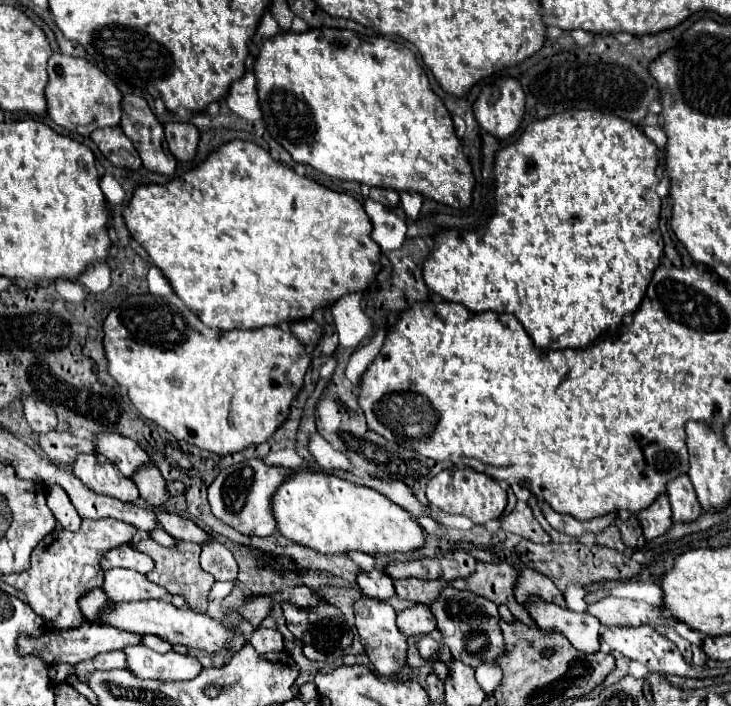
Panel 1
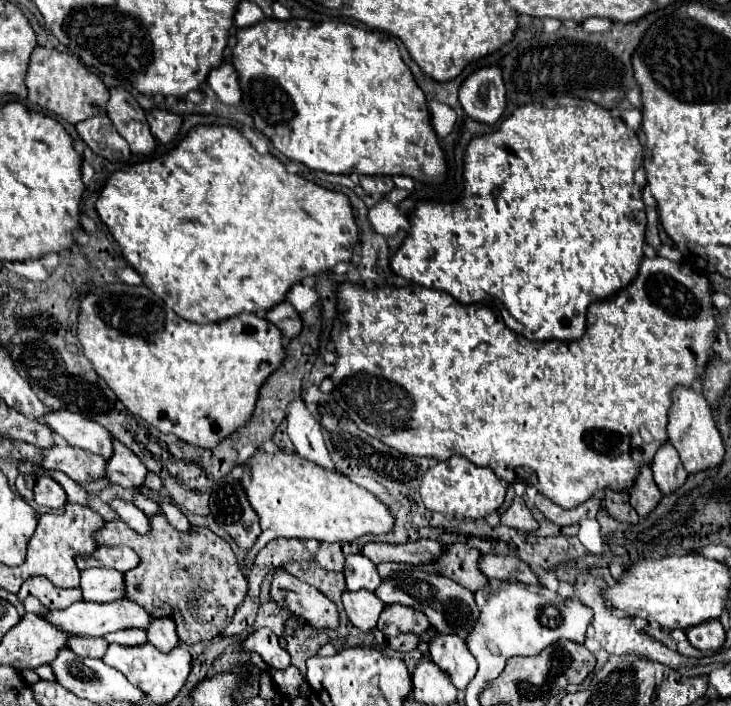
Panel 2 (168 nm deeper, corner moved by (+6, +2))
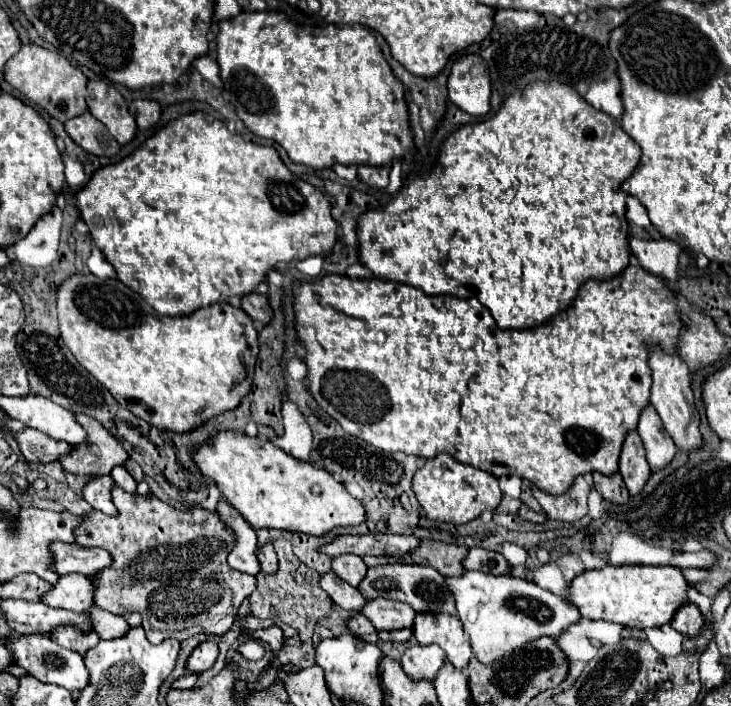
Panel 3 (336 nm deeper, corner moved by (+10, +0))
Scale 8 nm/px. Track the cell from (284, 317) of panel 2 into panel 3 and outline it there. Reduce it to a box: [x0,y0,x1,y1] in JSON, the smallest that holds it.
[241,292,271,322]

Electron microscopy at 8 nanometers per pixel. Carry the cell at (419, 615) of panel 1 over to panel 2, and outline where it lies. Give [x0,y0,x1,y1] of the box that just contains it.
[377,604,429,636]

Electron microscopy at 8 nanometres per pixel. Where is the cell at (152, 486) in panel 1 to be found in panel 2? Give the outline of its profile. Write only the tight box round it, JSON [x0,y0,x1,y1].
[107,440,147,488]

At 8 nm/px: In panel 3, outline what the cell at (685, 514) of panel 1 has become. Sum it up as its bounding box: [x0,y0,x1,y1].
[637,404,677,470]

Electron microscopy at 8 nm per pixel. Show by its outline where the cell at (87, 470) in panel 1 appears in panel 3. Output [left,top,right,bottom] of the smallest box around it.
[15,428,71,464]

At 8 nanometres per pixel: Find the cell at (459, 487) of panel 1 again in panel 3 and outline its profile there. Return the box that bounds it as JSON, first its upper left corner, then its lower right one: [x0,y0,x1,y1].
[413,454,503,524]

